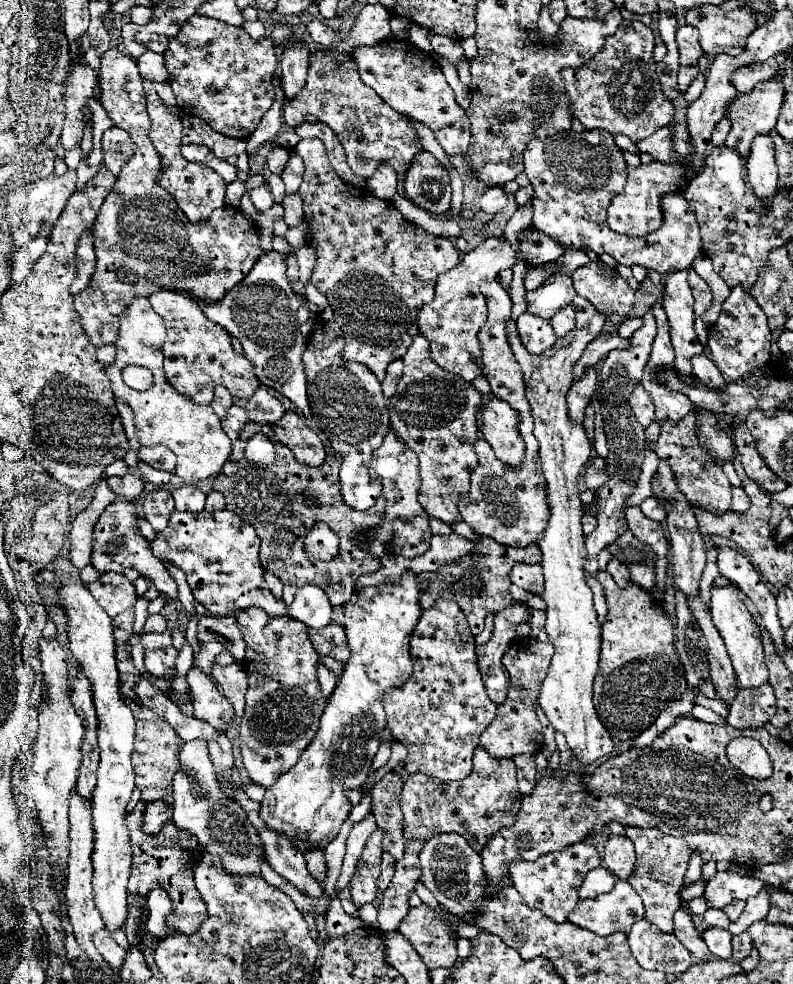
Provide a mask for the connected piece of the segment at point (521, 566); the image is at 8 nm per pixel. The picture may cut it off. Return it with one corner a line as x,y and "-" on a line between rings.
515,563
511,571
511,581
525,591
533,591
536,596
542,597
544,591
544,578
542,567
539,564

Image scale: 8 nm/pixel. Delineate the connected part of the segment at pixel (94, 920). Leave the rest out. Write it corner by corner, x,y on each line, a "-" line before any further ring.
77,787
75,791
71,791
71,799
69,799
69,821
71,821
71,831
69,831
69,863
67,863
67,889
65,889
65,897
67,897
67,915
69,921
73,925
73,935
77,939
77,943
83,947
83,951
87,951
87,955
91,955
91,959
95,959
95,963
105,963
109,967
109,963
105,959
101,959
101,955
97,953
97,947
93,943
93,935
97,931
103,929
103,919
99,919
95,901
93,901
93,887
91,887
91,851
93,851
93,823
91,823
91,799
81,799
81,795
77,795

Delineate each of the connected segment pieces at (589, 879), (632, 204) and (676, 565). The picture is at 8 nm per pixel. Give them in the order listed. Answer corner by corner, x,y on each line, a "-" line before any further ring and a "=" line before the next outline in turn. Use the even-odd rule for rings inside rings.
597,867
593,871
589,871
589,875
585,877
581,889
579,889
579,897
587,899
587,897
597,897
601,893
611,891
611,887
615,885
615,877
605,869
605,867
=
675,125
675,143
673,149
681,155
679,165
667,165
667,163
659,163
659,161
651,161
649,165
639,165
639,167
629,167
629,177
627,177
627,185
623,189
621,195
617,195
609,209
607,209
607,223
613,231
625,233
625,235
647,235
649,231
659,229
661,221
663,221
663,213
661,213
661,195
663,193
683,193
693,177
691,167
689,167
689,139
687,139
687,125
=
663,461
659,463
659,469
653,477
653,495
665,505
665,511
667,511
667,533
669,533
669,541
673,549
673,585
685,597
695,597
699,593
701,573
707,565
705,541
697,529
697,521
695,521
695,513
691,511
691,505
687,503
685,495
677,489
671,467

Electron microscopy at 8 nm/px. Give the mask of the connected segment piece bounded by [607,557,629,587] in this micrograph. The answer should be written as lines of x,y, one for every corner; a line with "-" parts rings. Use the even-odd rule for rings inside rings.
615,557
609,561
607,571
613,575
613,579
617,581
619,587
623,587
623,585
627,583
627,579
629,579
629,571
627,571
627,567
623,567
623,565
619,563
619,559
615,559

